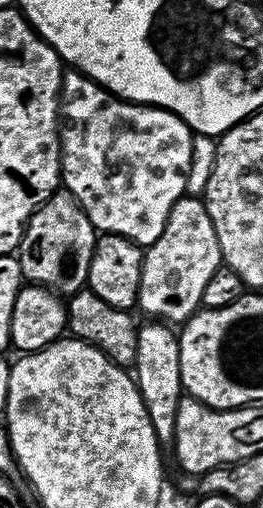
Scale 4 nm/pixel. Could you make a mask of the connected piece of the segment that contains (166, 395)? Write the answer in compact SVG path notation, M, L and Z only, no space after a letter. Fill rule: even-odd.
M160 324L139 329L136 337L136 359L134 379L138 395L156 431L156 439L171 441L176 434L176 411L182 399L180 387L180 342L171 327Z

